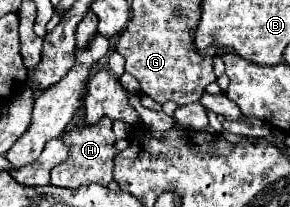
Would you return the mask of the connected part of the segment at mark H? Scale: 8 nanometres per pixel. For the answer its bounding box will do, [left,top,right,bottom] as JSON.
[52,118,118,188]

